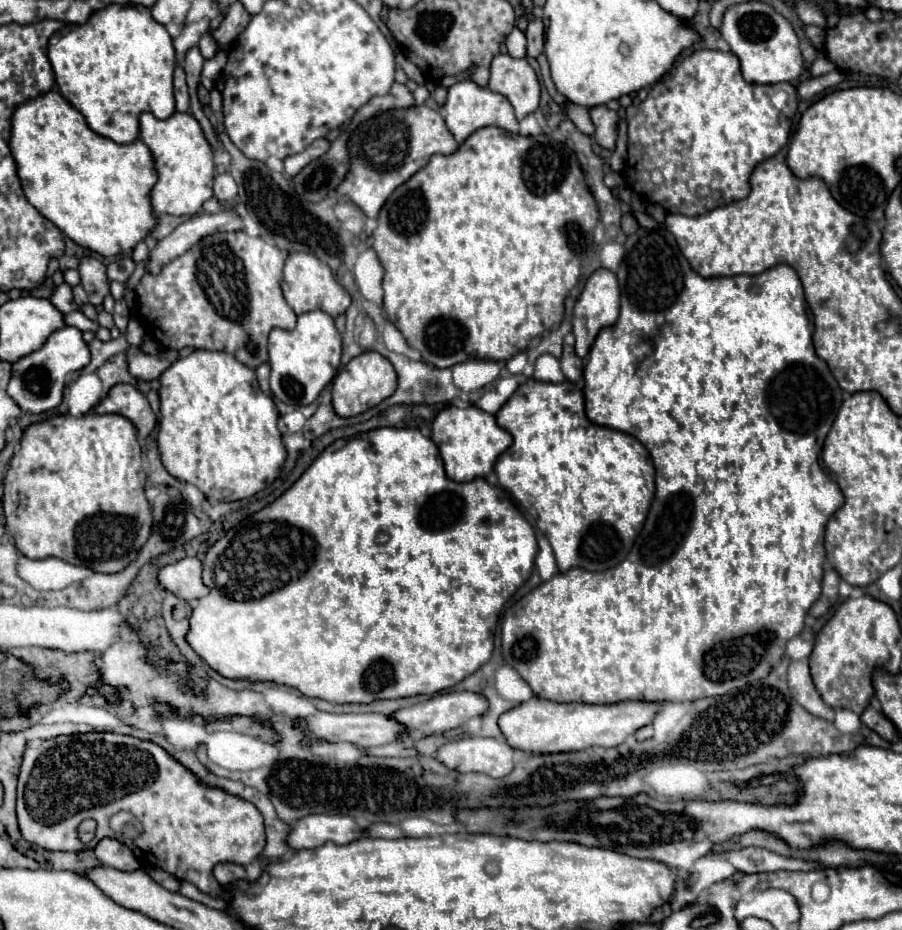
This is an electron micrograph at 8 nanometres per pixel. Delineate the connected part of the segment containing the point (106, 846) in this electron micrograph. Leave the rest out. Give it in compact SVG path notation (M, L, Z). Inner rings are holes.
M112 838L100 840L98 846L94 848L94 854L104 866L110 866L110 868L116 868L116 870L132 872L132 870L138 868L138 860L134 858L134 854L124 844L120 844Z

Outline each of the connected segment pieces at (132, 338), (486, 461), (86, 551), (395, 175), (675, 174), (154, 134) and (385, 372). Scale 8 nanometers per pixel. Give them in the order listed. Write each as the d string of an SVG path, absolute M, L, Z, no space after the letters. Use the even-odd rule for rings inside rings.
M130 320L128 328L126 328L126 340L128 340L128 344L140 346L142 338L144 338L144 328L136 320Z
M448 406L442 412L438 412L438 416L432 422L432 440L440 448L440 456L444 460L448 478L456 482L484 478L488 472L492 472L498 456L512 446L512 436L508 436L508 432L496 424L496 418L492 414L482 412L476 406Z
M58 414L58 416L50 416L44 422L36 422L30 424L28 428L24 428L22 440L20 440L20 450L12 456L10 460L10 470L4 478L4 514L6 514L6 530L12 534L16 548L32 560L38 558L48 558L48 556L56 556L60 560L66 560L70 564L76 566L88 566L94 572L120 572L124 570L138 554L138 550L146 544L148 536L150 536L150 528L152 528L152 514L150 514L150 504L144 496L144 484L146 484L146 472L142 470L142 450L136 438L136 428L134 424L120 416L120 414L88 414L88 416L68 416L68 414Z
M426 104L380 112L358 124L352 132L348 140L350 170L336 192L348 196L368 218L376 218L388 196L412 174L424 168L432 154L452 154L456 148L458 142L446 128L442 116Z
M708 48L694 50L690 56L682 58L666 78L650 88L644 102L626 108L628 160L624 176L638 194L644 194L650 202L660 204L672 214L680 212L686 216L698 216L734 200L742 200L750 192L748 178L754 166L774 156L788 142L792 108L796 112L796 106L798 98L792 84L748 84L744 82L738 58L732 52ZM778 90L784 90L790 96L790 104L784 110L772 106L772 94ZM654 170L660 170L664 176L660 186L650 180L650 172Z
M148 112L140 114L140 138L150 148L154 158L154 170L158 174L156 184L150 190L150 204L156 214L192 216L206 200L212 198L214 158L212 148L206 142L200 124L182 112L174 112L166 120L158 120Z
M362 352L360 356L352 358L334 378L332 382L332 406L338 416L356 416L374 408L384 398L392 396L396 390L396 372L392 364L378 352Z

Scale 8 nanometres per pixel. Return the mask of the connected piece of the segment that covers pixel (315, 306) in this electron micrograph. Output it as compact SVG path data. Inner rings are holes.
M292 252L284 264L284 286L282 286L286 302L292 306L296 314L310 312L310 310L322 310L336 318L338 314L344 314L350 306L350 294L336 282L332 270L328 264L318 260L314 254L308 252Z

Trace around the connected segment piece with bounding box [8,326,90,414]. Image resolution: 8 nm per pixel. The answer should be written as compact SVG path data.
M62 326L56 332L52 332L52 336L46 340L46 344L40 350L12 364L12 378L8 384L8 394L26 412L32 412L32 414L48 412L62 402L66 376L70 372L82 370L88 362L90 362L90 350L82 338L82 330L74 326Z

